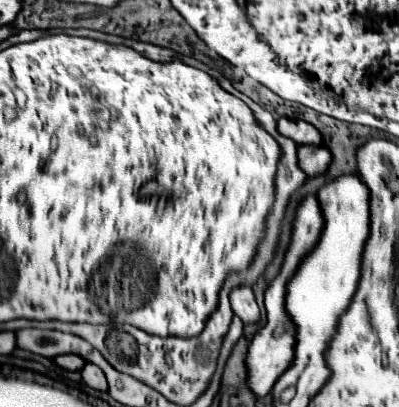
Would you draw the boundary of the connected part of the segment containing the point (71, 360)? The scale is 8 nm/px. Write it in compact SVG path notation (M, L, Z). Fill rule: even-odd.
M59 355L57 359L55 359L55 363L59 365L59 367L63 367L63 369L69 369L69 371L81 371L83 369L83 365L85 365L85 359L81 359L79 355Z

